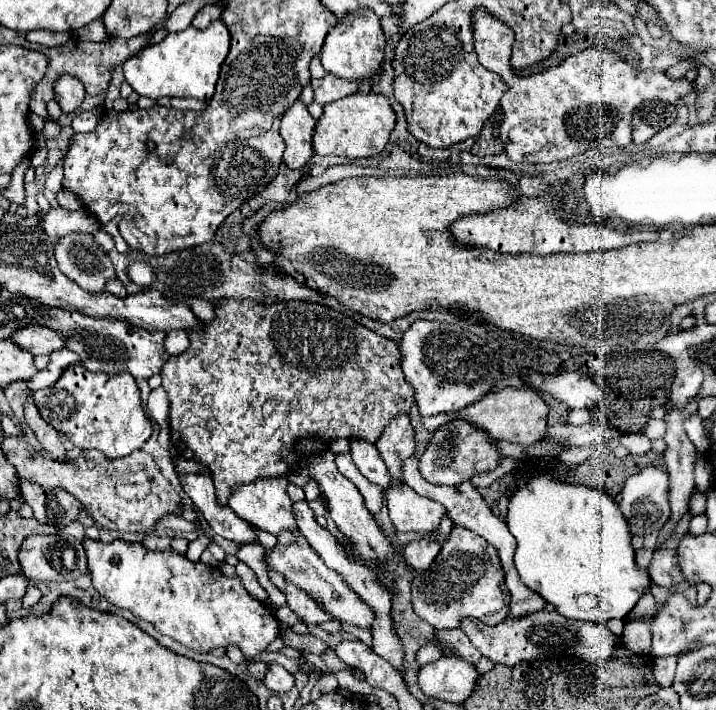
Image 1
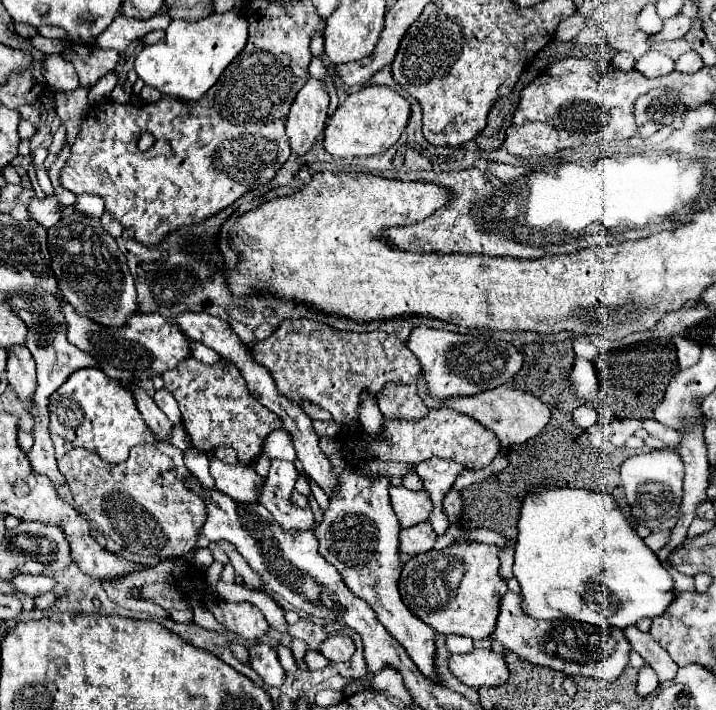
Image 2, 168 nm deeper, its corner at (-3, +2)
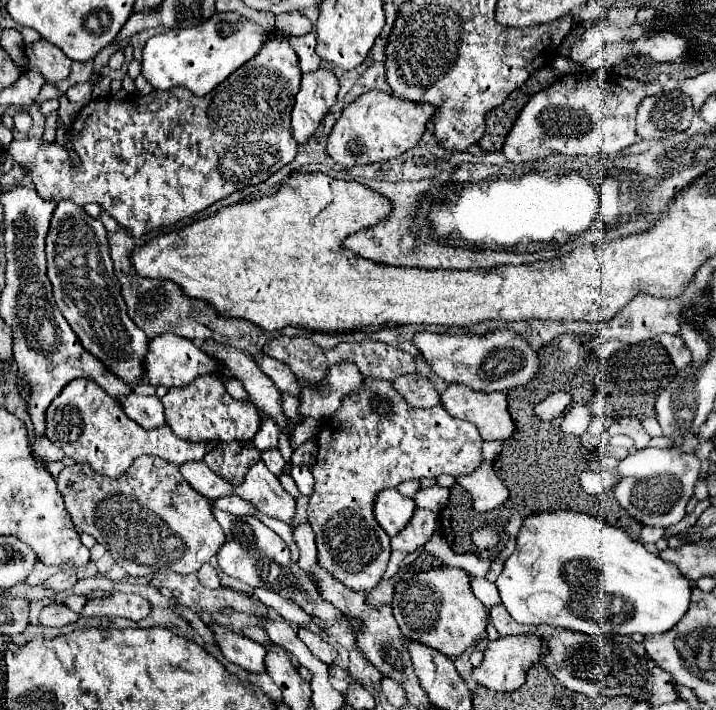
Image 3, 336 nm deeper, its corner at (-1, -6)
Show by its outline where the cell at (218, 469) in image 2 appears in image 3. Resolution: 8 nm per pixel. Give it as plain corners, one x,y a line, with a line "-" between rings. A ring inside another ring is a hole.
193,461
193,463
181,465
181,473
189,481
189,485
207,499
235,495
233,493
235,485
229,485
229,481
225,481
223,477
217,477
203,461

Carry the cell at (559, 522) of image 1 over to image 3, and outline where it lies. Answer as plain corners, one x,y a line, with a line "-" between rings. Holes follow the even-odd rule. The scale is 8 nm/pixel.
559,509
559,511
541,511
535,513
531,517
527,517
523,521
523,527
519,531
517,537
517,547
513,551
513,555
505,561
505,569
499,575
497,583
499,593
501,593
501,603
505,605
505,609
509,611
509,615
521,623
521,625
553,625
553,627
561,627
561,629
569,629
569,631
579,631
579,633
587,633
587,635
603,635
603,633
613,633
613,635
633,635
633,633
665,633
671,627
677,625
677,621
687,613
689,609
689,597
691,597
691,587
689,581
685,583
685,577
681,577
681,573
677,571
675,565
665,563
659,555
653,555
651,551
645,549
643,543
633,541
621,527
615,525
605,525
601,519
587,515
587,513
579,513
573,509
-
593,611
601,613
601,619
593,617

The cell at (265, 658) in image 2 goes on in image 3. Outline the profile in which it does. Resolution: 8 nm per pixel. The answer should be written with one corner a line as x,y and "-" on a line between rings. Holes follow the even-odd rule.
202,611
200,617
202,621
205,621
213,633
215,633
215,641
221,649
221,653
225,655
227,661
239,665
241,669
253,673
253,675
259,675
259,673
265,673
265,655
267,655
267,649
247,637
239,637
235,633
231,633
229,629
223,629
219,625
213,625
213,619
211,615
208,615
207,611

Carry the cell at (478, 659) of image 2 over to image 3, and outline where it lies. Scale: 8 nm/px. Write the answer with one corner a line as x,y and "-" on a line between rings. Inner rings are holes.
515,635
515,637
501,637
497,641
491,641
485,649
483,663
473,669
473,679
477,685
487,687
491,691
515,691
525,683
527,669
539,661
543,653
541,639
535,635

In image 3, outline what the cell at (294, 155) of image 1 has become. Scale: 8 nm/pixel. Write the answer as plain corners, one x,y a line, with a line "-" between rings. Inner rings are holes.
317,69
315,73
303,75
301,89
295,97
295,107
291,113
293,137
299,145
309,141
325,113
329,113
329,109
335,105
337,91
339,81
327,69

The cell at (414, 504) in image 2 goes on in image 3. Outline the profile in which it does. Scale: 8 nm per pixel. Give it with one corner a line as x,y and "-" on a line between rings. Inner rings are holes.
387,489
377,495
373,509
375,509
375,519
379,521
379,525
391,537
395,537
411,521
417,505
413,499
403,497
397,489

